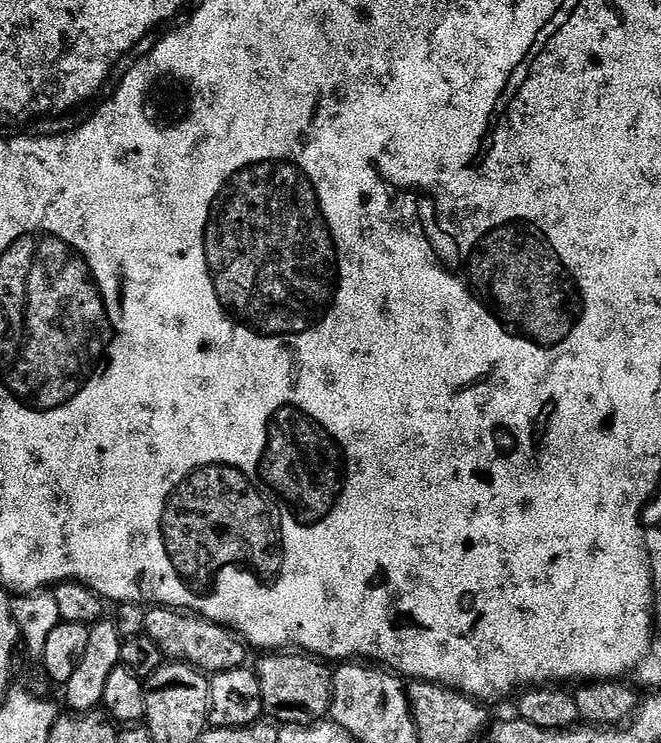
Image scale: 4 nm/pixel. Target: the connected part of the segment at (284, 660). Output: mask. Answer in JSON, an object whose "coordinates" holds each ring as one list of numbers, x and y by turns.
{"coordinates":[[272,650,261,655,254,671,262,692,265,713,277,725,317,724,328,716,332,701,332,672,325,661,296,650]]}

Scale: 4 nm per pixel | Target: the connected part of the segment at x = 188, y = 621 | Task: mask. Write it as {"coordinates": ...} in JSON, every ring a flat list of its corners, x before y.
{"coordinates":[[149,607,142,616,142,632,152,639,154,646,158,646,158,650,169,661,189,664,191,668,196,668,209,677,245,667,249,663,249,645,236,633,221,624,211,624,193,613,181,612,178,608]]}

